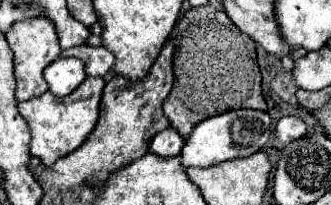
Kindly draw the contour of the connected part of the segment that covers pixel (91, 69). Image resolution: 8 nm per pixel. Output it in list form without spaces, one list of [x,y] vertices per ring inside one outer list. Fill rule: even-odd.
[[[91,46],[67,48],[59,56],[61,58],[75,56],[79,60],[83,60],[87,76],[107,76],[111,66],[113,66],[113,62],[115,62],[115,56],[109,50],[105,50],[103,46],[99,46],[99,48],[91,48]]]

